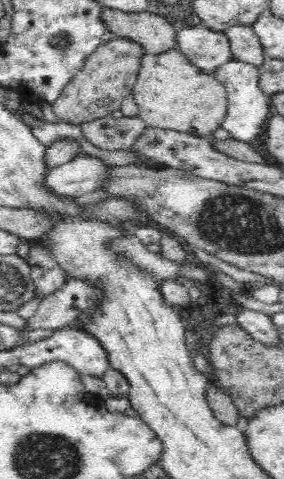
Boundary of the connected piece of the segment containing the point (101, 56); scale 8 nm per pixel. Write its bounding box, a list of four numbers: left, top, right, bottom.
[52,38,146,125]

